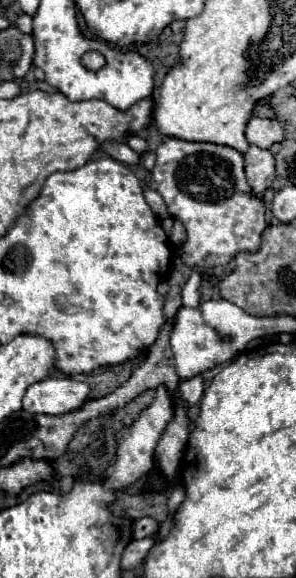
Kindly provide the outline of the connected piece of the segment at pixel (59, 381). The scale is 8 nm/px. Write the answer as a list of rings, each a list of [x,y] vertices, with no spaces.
[[[45,378],[27,388],[23,410],[33,414],[67,414],[85,404],[91,394],[87,382],[73,378]]]

